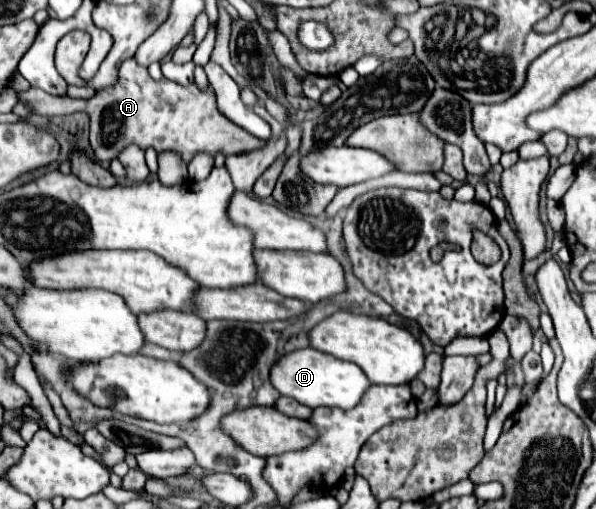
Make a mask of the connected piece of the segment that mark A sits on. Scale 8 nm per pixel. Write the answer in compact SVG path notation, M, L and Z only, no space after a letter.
M134 58L126 60L120 66L118 82L114 86L96 92L90 100L72 100L60 96L54 98L52 94L46 94L38 88L20 92L18 98L28 102L34 114L44 116L60 116L84 110L90 116L90 144L96 160L100 162L114 160L118 152L132 142L144 150L148 146L152 146L156 152L176 150L186 162L190 162L192 156L200 150L210 152L212 156L216 152L224 152L224 156L230 156L262 146L262 140L256 140L256 136L246 134L240 126L234 126L218 112L212 86L200 90L196 84L180 86L166 78L156 82L150 78L146 68L136 64Z

